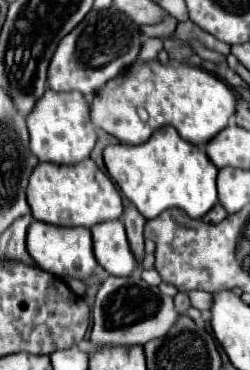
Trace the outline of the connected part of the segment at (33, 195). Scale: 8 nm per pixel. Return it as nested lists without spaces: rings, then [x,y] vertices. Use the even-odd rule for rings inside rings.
[[[86,158],[76,166],[52,166],[52,162],[40,162],[28,184],[28,204],[32,216],[40,222],[50,222],[56,226],[86,226],[92,228],[104,220],[116,220],[122,216],[122,198],[112,184],[112,180]]]

